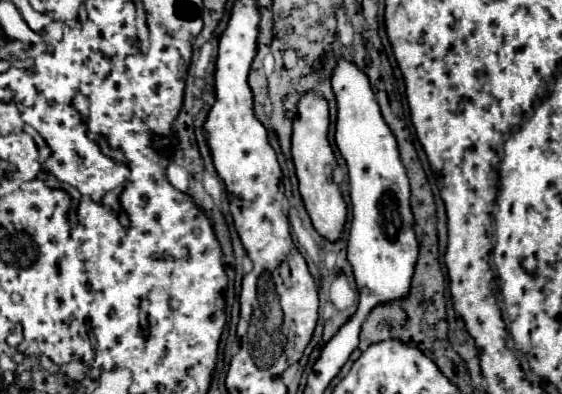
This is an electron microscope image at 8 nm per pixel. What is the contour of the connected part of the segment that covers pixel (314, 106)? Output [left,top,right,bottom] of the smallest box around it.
[292,92,346,242]

